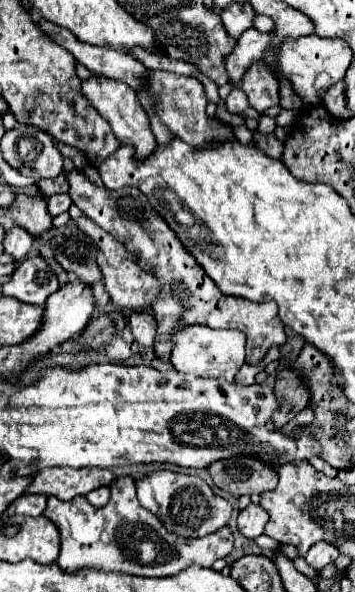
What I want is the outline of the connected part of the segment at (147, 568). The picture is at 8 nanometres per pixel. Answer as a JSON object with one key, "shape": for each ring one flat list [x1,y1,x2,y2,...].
{"shape":[[119,476,111,484,111,500,105,508,93,508,85,496,75,496,73,500,67,502,49,498,43,516,47,516,59,528,61,560,57,560,57,564,63,572,69,574,75,574,79,570,103,570,103,572,123,572,133,576,175,576,191,564,199,564,201,568,211,568,215,560,225,558,233,550,233,534,227,526,205,538,179,538,175,534,169,534,159,522,159,518,139,504,135,494,135,480,131,476]]}

